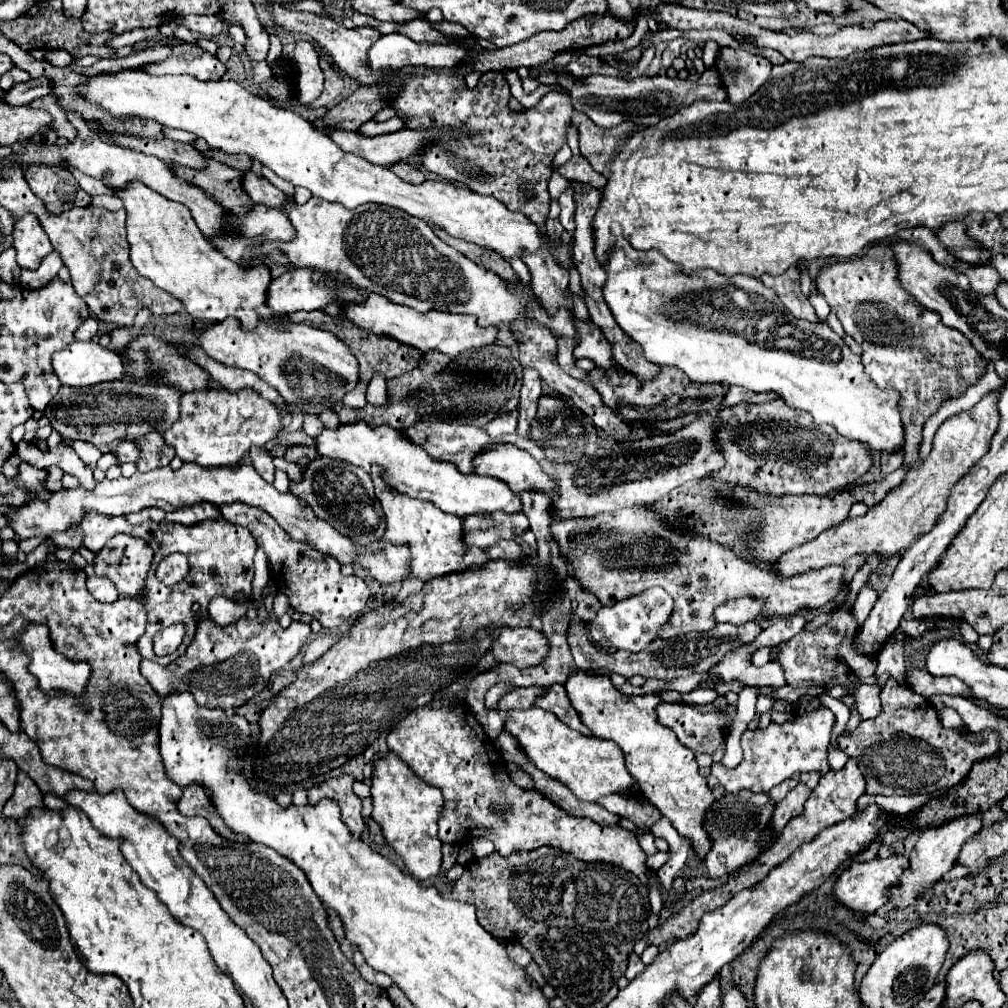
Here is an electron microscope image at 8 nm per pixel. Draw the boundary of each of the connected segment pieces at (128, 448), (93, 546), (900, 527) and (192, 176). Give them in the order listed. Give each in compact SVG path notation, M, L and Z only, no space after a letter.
M120 441L112 449L112 453L116 455L118 463L134 463L140 457L140 451L138 451L138 447L132 441Z
M88 513L84 517L84 547L90 551L100 551L102 545L118 533L131 534L133 526L126 521L125 516L105 516L100 513Z
M990 391L972 409L948 417L938 427L932 441L932 451L922 461L922 465L908 471L904 481L894 487L878 505L874 505L864 517L848 517L836 527L822 531L810 543L786 551L776 561L776 565L772 565L772 571L776 571L780 579L788 579L806 571L818 571L828 565L844 565L844 561L854 555L880 555L882 559L886 559L902 549L908 549L918 537L928 533L934 521L938 521L938 517L944 513L952 485L956 485L956 481L960 481L960 477L964 477L964 473L968 473L968 469L976 461L980 461L980 457L984 457L998 421L998 393Z
M208 159L206 167L200 171L182 165L170 167L178 179L204 189L204 193L214 197L216 203L232 213L240 213L240 217L252 207L252 199L242 189L242 173L224 163Z

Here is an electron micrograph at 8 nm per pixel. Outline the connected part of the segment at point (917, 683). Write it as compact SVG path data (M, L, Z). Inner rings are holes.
M910 669L908 671L910 687L922 697L932 697L932 695L952 695L952 697L966 697L966 699L976 699L968 685L956 677L934 677L928 671L920 669Z

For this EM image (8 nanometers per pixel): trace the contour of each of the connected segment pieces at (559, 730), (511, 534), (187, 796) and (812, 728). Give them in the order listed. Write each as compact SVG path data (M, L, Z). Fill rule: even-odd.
M530 707L526 711L508 711L504 727L512 737L516 737L518 745L536 765L536 769L564 781L580 801L596 801L602 795L638 789L638 785L632 781L632 775L624 767L624 755L614 741L576 733L550 711L544 711L540 707Z
M495 511L490 515L468 515L464 517L462 536L468 547L488 549L502 539L516 539L530 529L528 517L522 511L509 514Z
M196 783L186 785L186 787L182 789L182 797L178 799L176 807L178 807L178 811L180 811L182 815L190 815L190 817L196 815L196 817L208 819L208 823L212 825L212 829L214 829L218 835L222 835L224 839L248 841L248 839L244 839L244 837L236 837L236 835L226 827L226 823L222 821L222 817L218 815L218 811L216 811L214 805L212 805L212 801L210 801L210 797L208 797L208 791L206 791L202 785L196 785Z
M820 707L814 713L806 713L796 717L792 723L784 725L768 725L766 729L750 731L746 729L742 733L742 749L744 749L744 761L736 769L726 769L722 763L712 765L712 775L718 777L718 781L726 787L726 791L736 793L738 789L752 789L756 793L766 793L778 783L792 777L796 771L820 771L826 773L828 761L828 749L830 749L830 729L834 725L834 713L826 707Z

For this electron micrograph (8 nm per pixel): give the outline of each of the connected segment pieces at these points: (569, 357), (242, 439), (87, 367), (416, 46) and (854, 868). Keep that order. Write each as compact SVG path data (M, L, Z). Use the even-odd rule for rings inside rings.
M558 337L558 365L560 367L574 365L574 361L576 361L574 347L576 347L574 339L570 339L570 337Z
M202 389L184 393L180 397L180 419L164 433L168 445L176 449L182 461L198 463L204 467L232 465L244 457L244 449L252 445L266 445L282 429L280 413L272 401L262 399L252 389L236 393L228 389Z
M76 341L68 349L56 351L52 367L62 385L72 387L90 387L124 377L122 355L94 341Z
M394 33L394 35L380 37L380 41L376 41L376 45L372 45L372 49L368 51L368 65L372 65L372 69L428 67L428 69L438 69L438 71L446 71L446 69L454 71L460 65L464 65L466 57L468 57L468 51L462 49L460 45L454 45L454 43L452 45L450 43L416 43L408 35Z
M890 855L888 859L872 859L866 863L852 863L834 885L834 897L852 911L862 913L876 913L882 905L890 899L890 889L900 885L900 875L908 869L908 857L904 855Z

